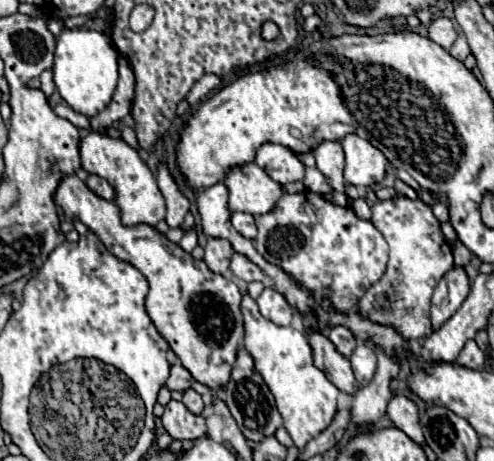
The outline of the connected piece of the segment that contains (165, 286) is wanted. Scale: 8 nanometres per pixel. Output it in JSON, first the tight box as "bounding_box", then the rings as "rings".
{"bounding_box":[54,175,244,391],"rings":[[[66,175],[56,191],[54,203],[68,219],[80,219],[94,231],[106,249],[122,261],[132,263],[150,283],[146,309],[160,335],[170,343],[190,375],[210,391],[226,387],[244,343],[244,315],[240,309],[242,291],[230,279],[212,273],[204,261],[196,261],[190,253],[170,243],[154,227],[126,227],[120,221],[120,211],[112,201],[96,197],[76,175]]]}

